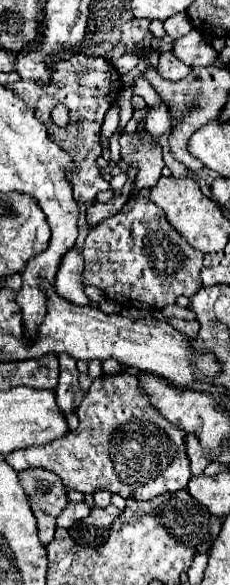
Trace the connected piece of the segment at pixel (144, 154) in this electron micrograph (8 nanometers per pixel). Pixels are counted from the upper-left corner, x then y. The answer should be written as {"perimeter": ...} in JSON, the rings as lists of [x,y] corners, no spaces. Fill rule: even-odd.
{"perimeter":[[[123,133],[119,137],[119,143],[121,143],[121,159],[139,169],[135,179],[135,191],[157,185],[165,163],[161,157],[161,147],[155,143],[155,139],[149,133],[143,133],[139,137],[135,133],[131,135]]]}

